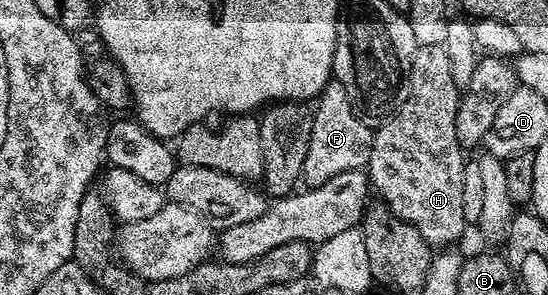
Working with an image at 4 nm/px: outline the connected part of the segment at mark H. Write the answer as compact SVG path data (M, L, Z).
M443 44L419 45L410 66L408 96L400 107L372 133L372 149L366 165L371 187L381 196L392 215L405 220L433 249L444 250L466 231L462 214L462 170L466 163L465 149L461 148L456 133L456 115L462 92L450 71L450 54Z

